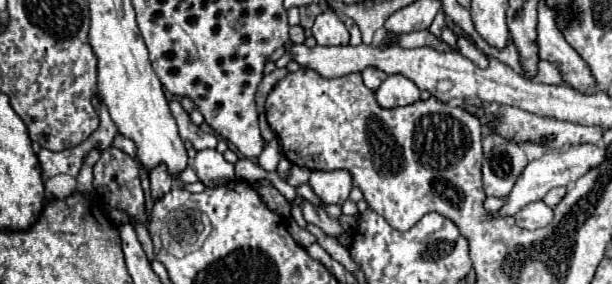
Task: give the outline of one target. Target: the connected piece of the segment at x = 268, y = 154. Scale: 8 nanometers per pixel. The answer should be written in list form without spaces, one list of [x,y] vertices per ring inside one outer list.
[[[273,139],[265,149],[263,149],[263,153],[259,155],[259,165],[263,167],[263,169],[267,169],[267,171],[275,171],[277,169],[277,163],[281,161],[281,147],[279,147],[279,141],[277,139]]]

